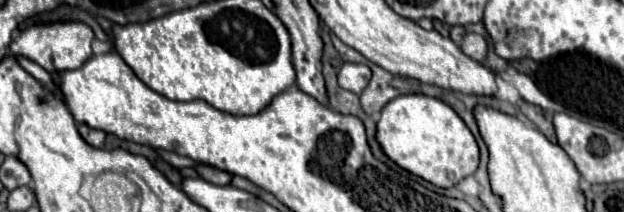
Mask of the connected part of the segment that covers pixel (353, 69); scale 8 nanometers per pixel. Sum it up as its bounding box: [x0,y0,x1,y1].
[338,62,372,94]

